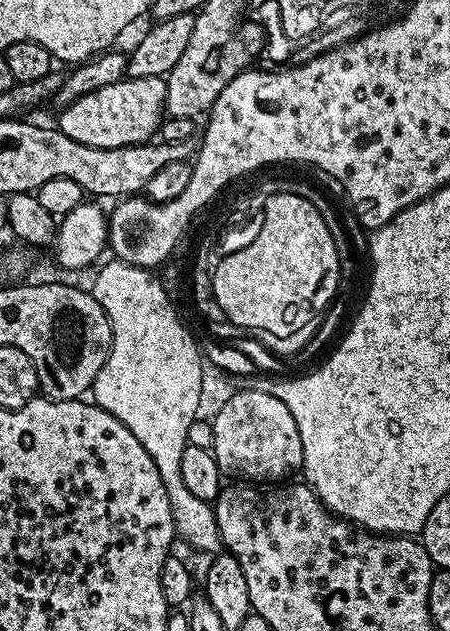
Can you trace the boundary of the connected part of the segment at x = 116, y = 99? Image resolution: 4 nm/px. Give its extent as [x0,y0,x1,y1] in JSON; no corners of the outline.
[56,77,166,147]

